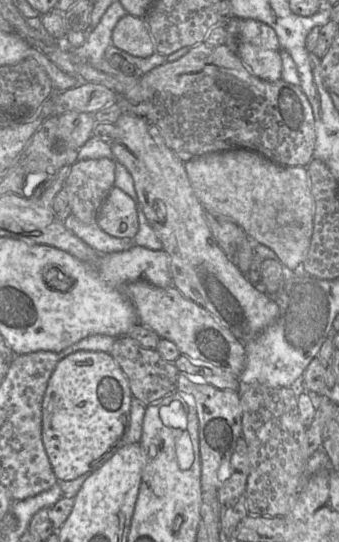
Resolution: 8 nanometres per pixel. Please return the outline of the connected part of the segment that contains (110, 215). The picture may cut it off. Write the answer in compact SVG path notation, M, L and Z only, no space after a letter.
M114 186L100 208L97 224L110 236L133 239L139 230L134 200Z

